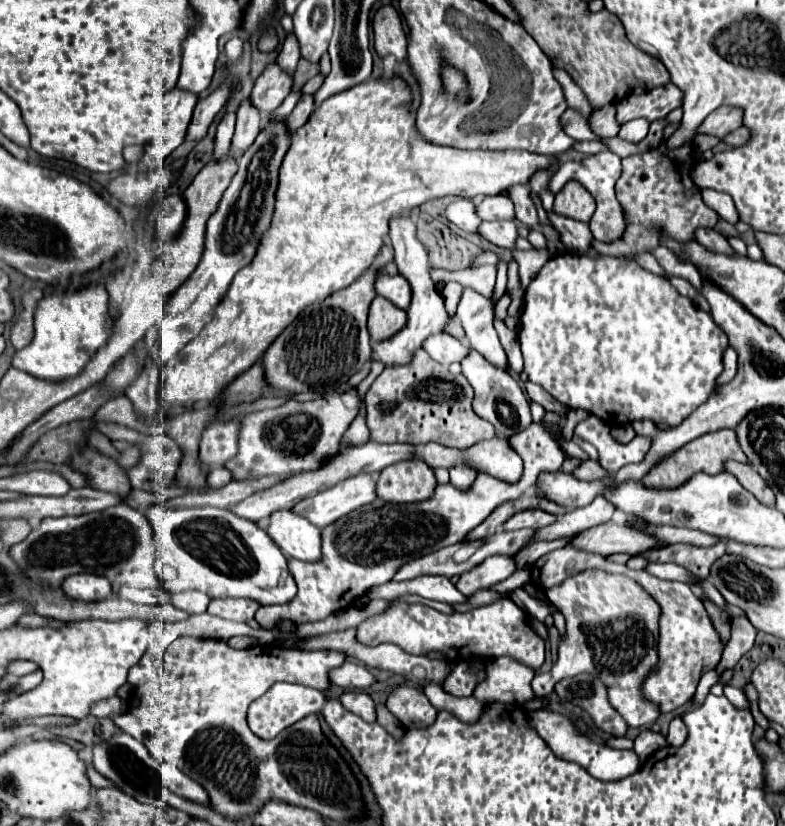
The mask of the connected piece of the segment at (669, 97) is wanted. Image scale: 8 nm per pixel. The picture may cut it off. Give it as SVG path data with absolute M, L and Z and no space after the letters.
M666 84L662 88L654 88L644 92L642 96L626 96L616 104L616 120L624 124L634 118L646 118L650 122L668 116L672 110L682 106L682 90L674 84Z

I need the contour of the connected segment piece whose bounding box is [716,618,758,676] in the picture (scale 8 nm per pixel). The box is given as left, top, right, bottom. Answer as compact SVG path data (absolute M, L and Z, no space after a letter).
M732 618L732 638L722 652L722 660L716 668L716 674L722 676L724 670L732 670L736 662L754 646L756 628L746 618Z

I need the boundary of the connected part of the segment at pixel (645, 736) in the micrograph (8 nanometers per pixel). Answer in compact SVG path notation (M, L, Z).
M640 732L640 736L634 740L634 752L640 756L640 760L644 762L650 754L654 754L658 748L664 748L668 742L660 732Z

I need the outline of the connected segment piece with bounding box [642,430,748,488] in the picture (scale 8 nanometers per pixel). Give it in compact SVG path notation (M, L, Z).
M718 430L718 432L710 432L698 440L692 440L690 444L682 446L678 452L674 452L672 456L668 456L666 460L662 460L648 476L644 476L644 484L646 488L678 488L678 484L684 484L694 472L706 472L706 474L718 474L724 472L724 464L728 460L736 460L742 464L748 464L746 454L742 452L736 432L734 430Z

